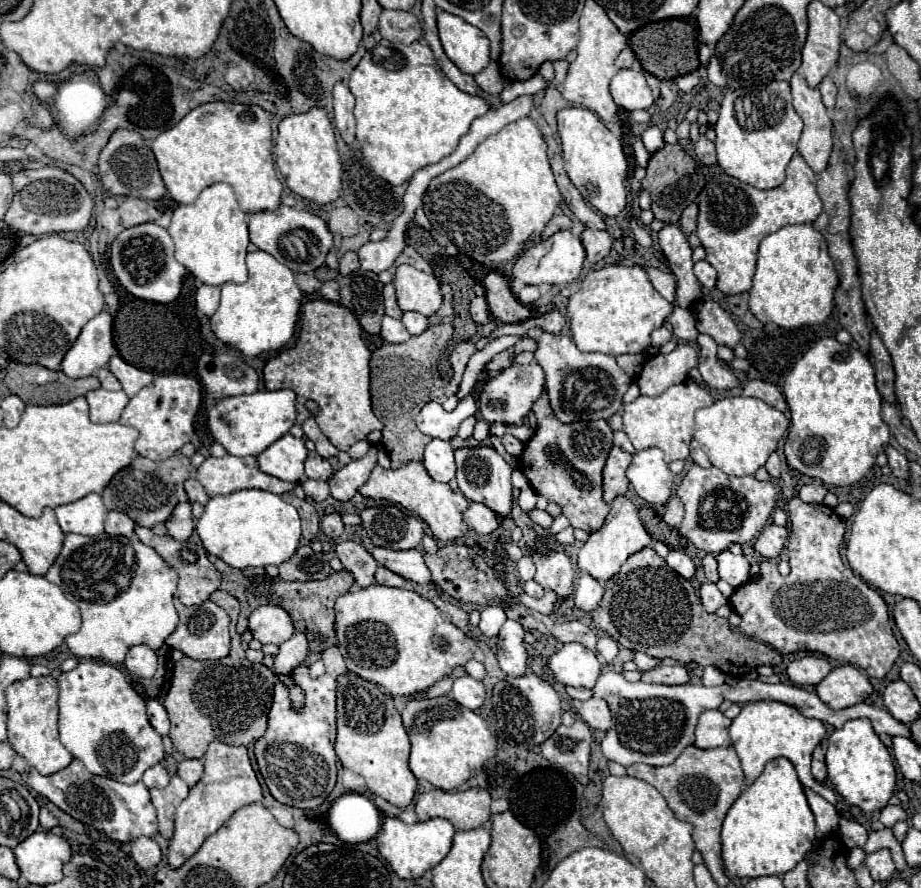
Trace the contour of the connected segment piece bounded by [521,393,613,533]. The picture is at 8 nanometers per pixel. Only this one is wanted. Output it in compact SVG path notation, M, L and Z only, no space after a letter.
M547 393L533 405L533 413L539 419L539 427L523 449L521 471L537 495L563 507L563 515L573 527L587 533L597 531L609 513L609 505L603 499L603 467L613 447L611 427L607 421L579 421L571 425L555 421L551 407L547 405Z

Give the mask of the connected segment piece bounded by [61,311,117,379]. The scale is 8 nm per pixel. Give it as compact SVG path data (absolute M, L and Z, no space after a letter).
M101 311L83 329L71 349L61 361L61 371L71 379L81 379L93 375L97 369L105 367L109 359L117 353L111 337L111 313Z

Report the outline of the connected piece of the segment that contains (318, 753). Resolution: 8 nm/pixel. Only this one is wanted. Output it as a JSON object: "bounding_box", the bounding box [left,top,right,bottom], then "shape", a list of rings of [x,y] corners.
{"bounding_box":[253,663,337,809],"shape":[[[305,663],[295,667],[291,675],[293,675],[295,683],[303,689],[305,703],[303,703],[301,709],[295,709],[291,705],[287,687],[281,681],[277,681],[275,683],[275,695],[273,695],[273,707],[269,711],[269,727],[267,727],[265,735],[255,741],[253,751],[255,751],[255,757],[257,757],[261,777],[265,779],[271,795],[279,803],[291,805],[291,807],[301,807],[301,809],[315,809],[333,791],[335,775],[337,775],[335,773],[337,755],[333,751],[333,745],[335,745],[335,679],[329,673],[323,673],[321,677],[311,677],[309,667]]]}

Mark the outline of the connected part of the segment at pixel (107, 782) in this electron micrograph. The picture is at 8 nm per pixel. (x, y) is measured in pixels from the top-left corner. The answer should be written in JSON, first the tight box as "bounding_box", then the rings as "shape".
{"bounding_box":[21,759,157,843],"shape":[[[73,759],[71,765],[67,765],[65,769],[47,777],[39,775],[33,767],[27,767],[21,777],[31,789],[47,797],[53,805],[57,805],[77,821],[91,825],[99,831],[105,831],[115,841],[127,843],[133,841],[135,837],[143,837],[143,835],[153,837],[157,833],[155,807],[149,799],[149,789],[141,781],[133,785],[125,785],[109,777],[91,775],[77,759]]]}

